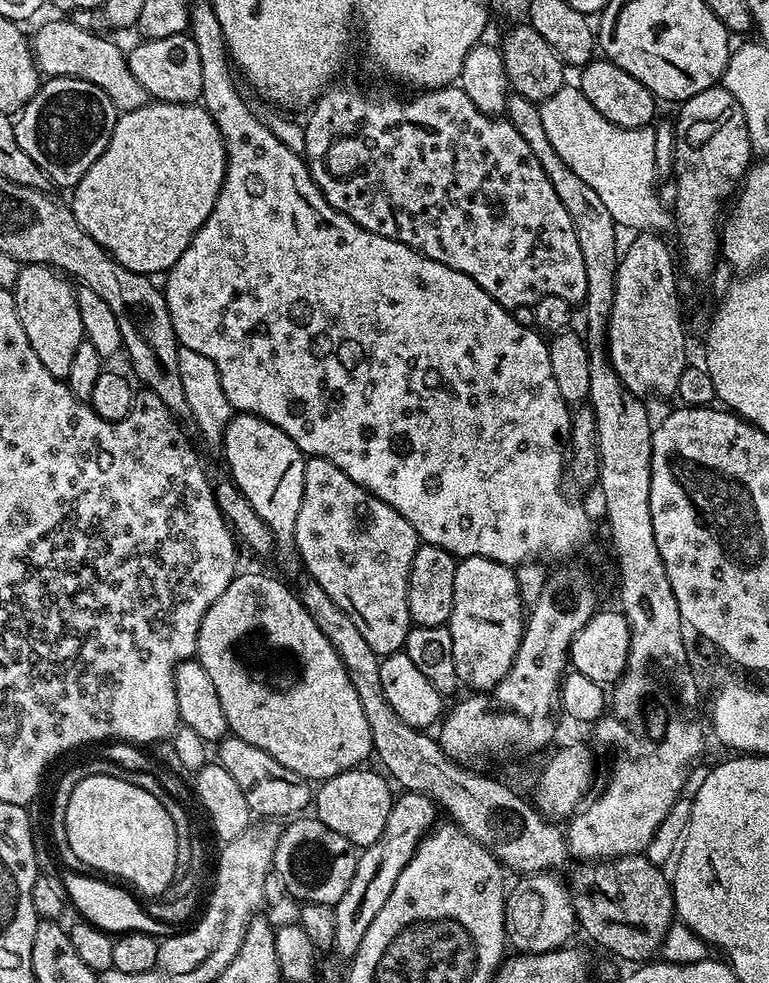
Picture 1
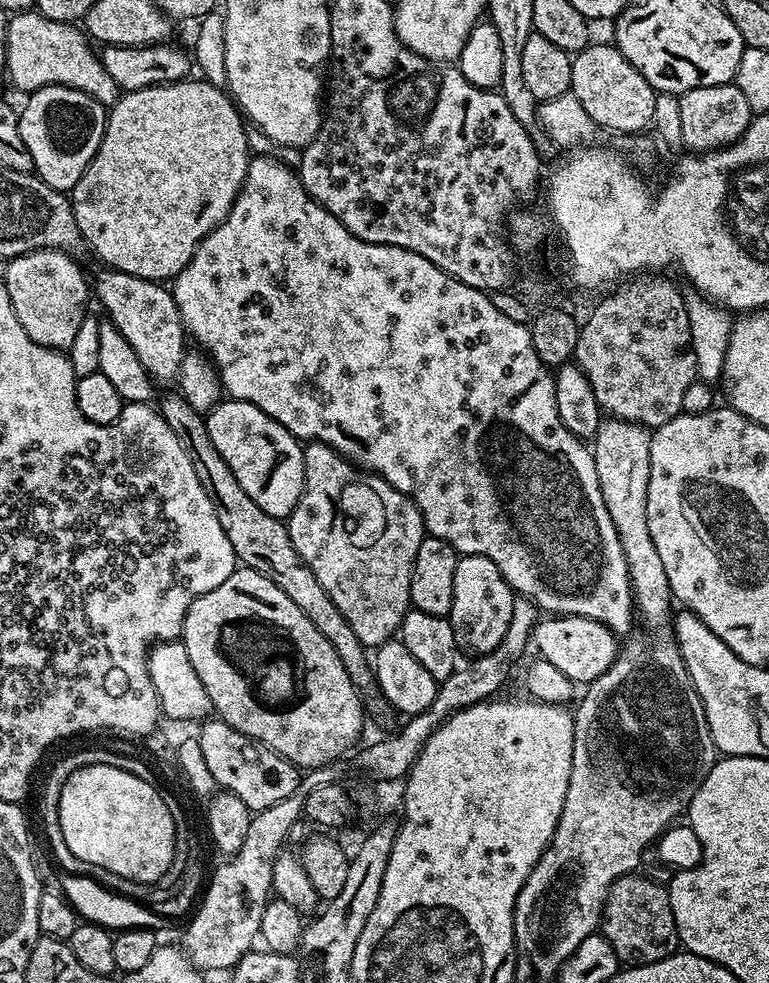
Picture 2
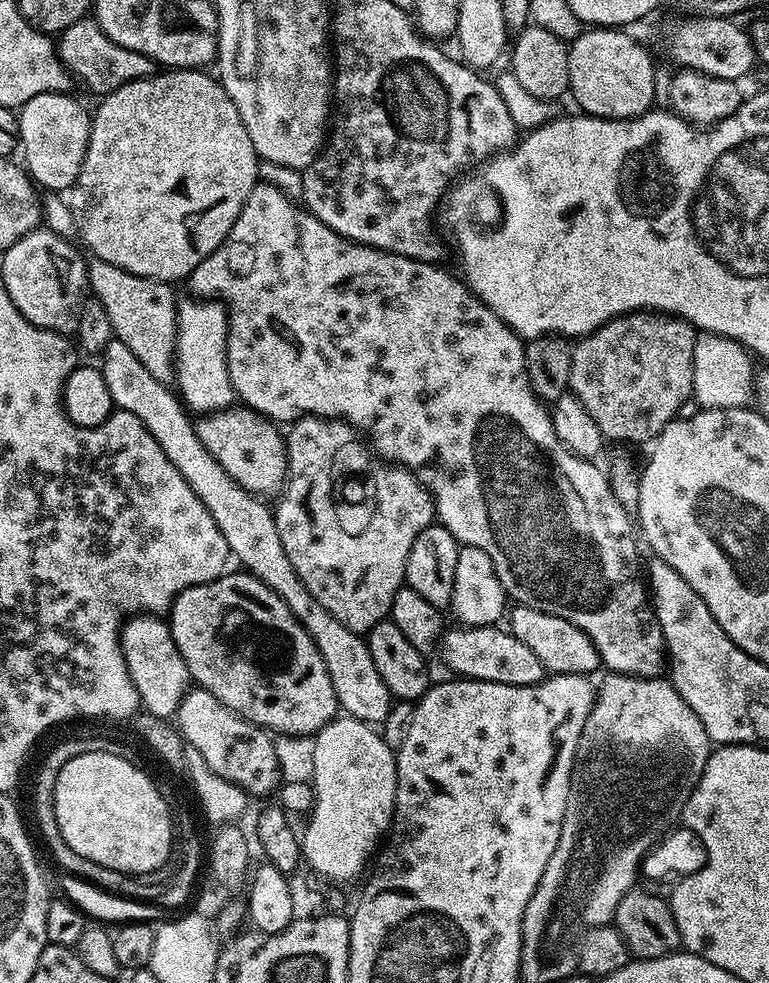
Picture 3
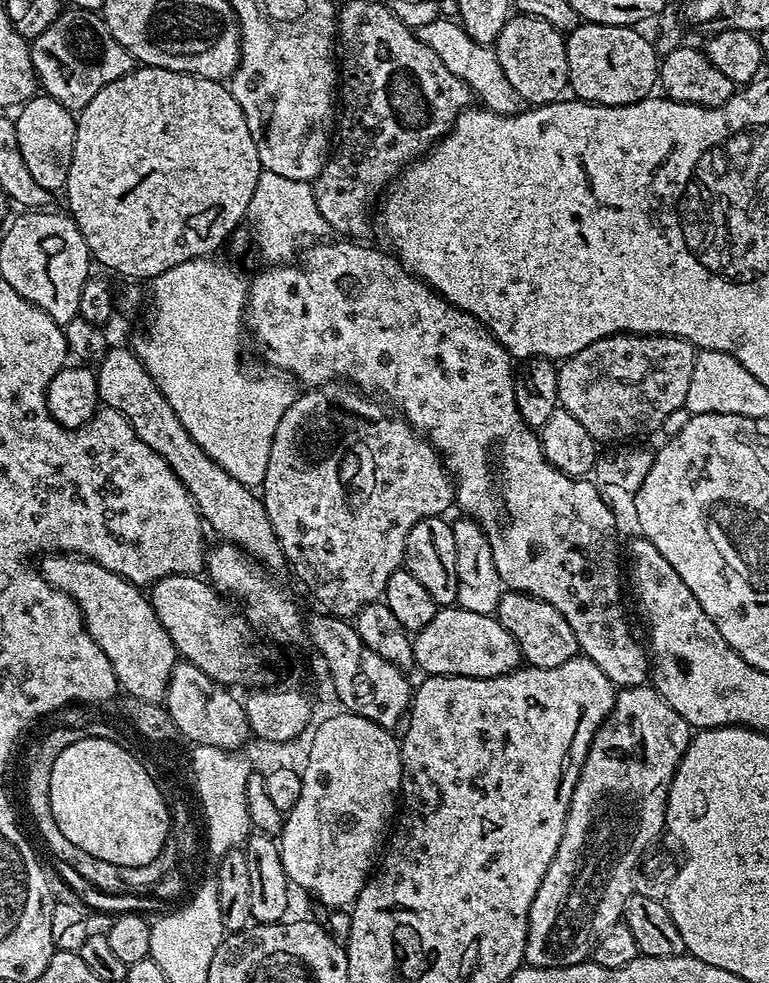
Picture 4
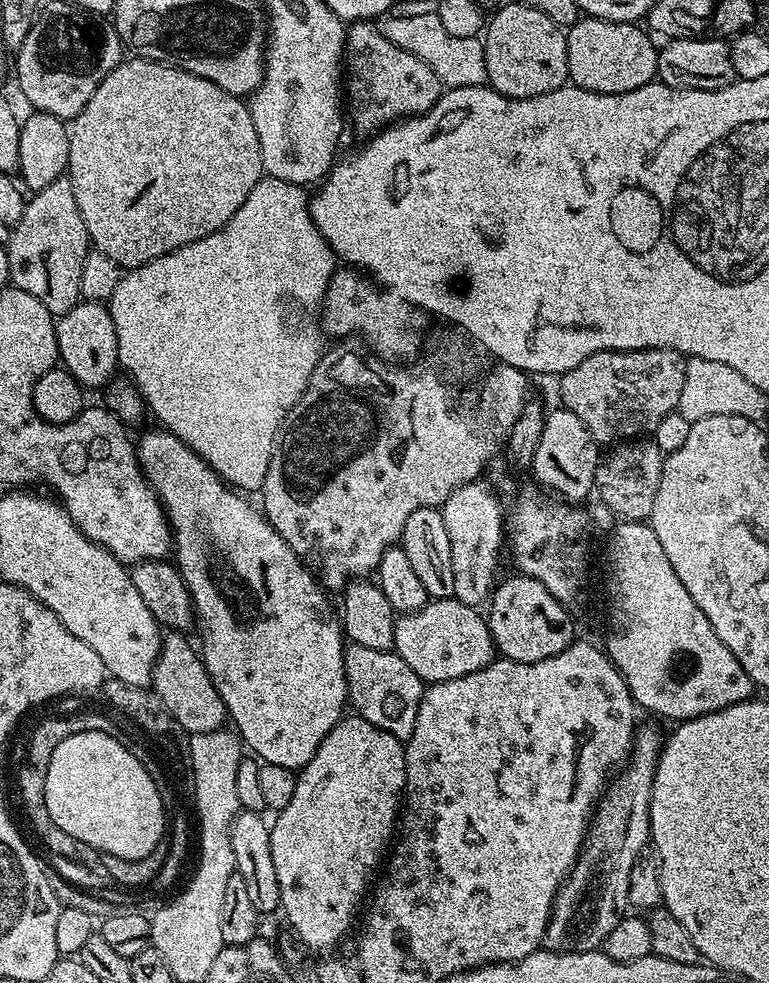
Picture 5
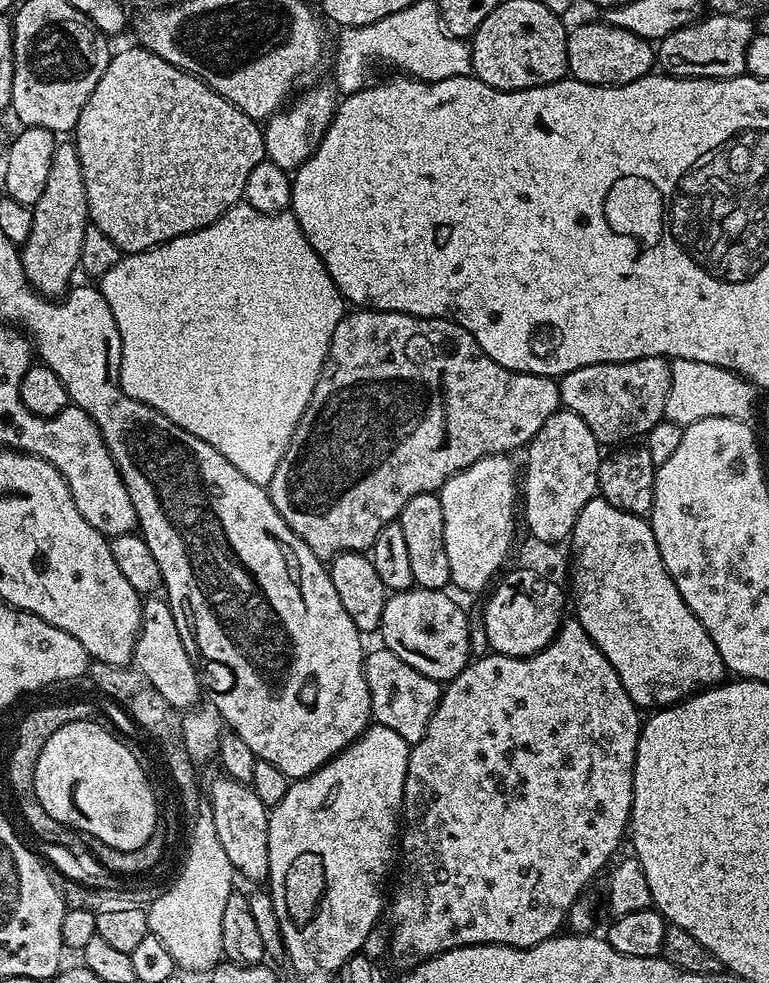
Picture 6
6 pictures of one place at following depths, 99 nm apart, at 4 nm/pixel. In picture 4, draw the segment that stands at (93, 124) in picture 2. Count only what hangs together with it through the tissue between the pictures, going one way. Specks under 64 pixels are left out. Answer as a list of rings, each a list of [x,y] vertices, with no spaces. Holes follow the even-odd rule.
[[[37,94],[25,104],[19,105],[14,121],[19,149],[31,177],[50,193],[59,193],[70,174],[70,162],[74,158],[76,116],[73,109],[62,106],[54,98]]]

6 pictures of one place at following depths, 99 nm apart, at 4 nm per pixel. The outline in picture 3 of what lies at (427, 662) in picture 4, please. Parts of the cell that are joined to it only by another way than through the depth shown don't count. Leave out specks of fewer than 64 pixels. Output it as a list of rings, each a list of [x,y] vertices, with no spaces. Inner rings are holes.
[[[500,626],[491,628],[449,627],[438,641],[438,653],[449,668],[449,673],[470,680],[485,680],[510,686],[526,686],[539,684],[545,679],[546,670],[542,662],[538,662],[538,654],[526,646],[526,642],[518,642],[511,631]]]

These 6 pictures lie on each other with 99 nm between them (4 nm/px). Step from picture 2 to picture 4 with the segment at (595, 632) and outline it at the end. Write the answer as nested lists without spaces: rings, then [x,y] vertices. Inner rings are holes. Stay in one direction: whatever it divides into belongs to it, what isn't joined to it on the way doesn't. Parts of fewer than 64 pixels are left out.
[[[505,591],[500,598],[500,604],[494,613],[497,620],[518,642],[520,655],[531,667],[549,668],[550,666],[562,666],[570,658],[578,654],[574,630],[570,630],[570,622],[550,606],[550,602],[542,602],[538,598],[528,596],[525,592]]]

